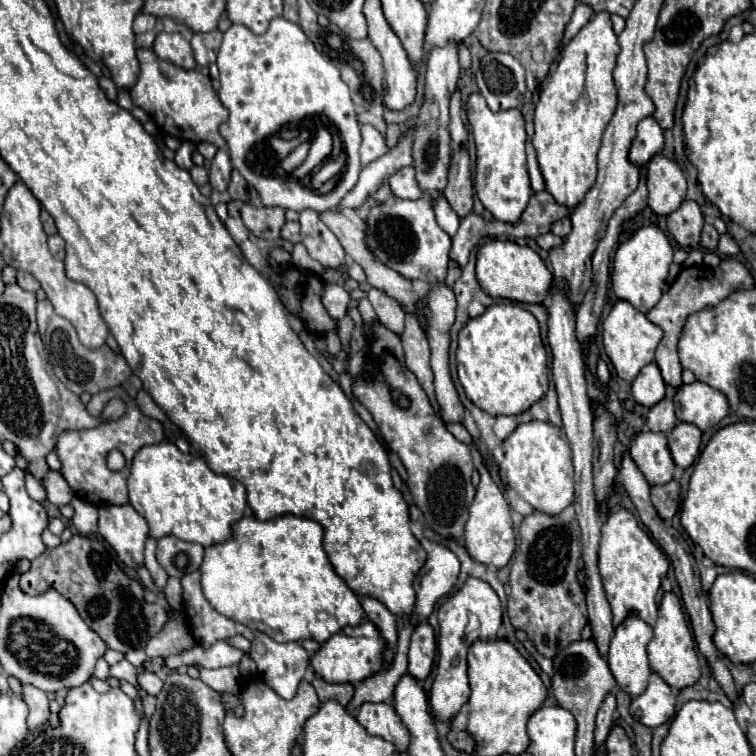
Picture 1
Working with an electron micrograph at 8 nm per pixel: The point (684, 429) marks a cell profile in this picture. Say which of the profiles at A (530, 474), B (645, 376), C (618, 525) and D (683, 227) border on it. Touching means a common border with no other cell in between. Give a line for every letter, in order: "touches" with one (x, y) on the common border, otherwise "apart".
A: apart
B: apart
C: apart
D: apart

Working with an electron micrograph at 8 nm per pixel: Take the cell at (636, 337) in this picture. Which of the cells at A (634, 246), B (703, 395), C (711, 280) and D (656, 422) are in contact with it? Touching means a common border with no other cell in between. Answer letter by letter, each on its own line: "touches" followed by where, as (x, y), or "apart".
A: touches (632, 305)
B: apart
C: touches (662, 336)
D: apart

